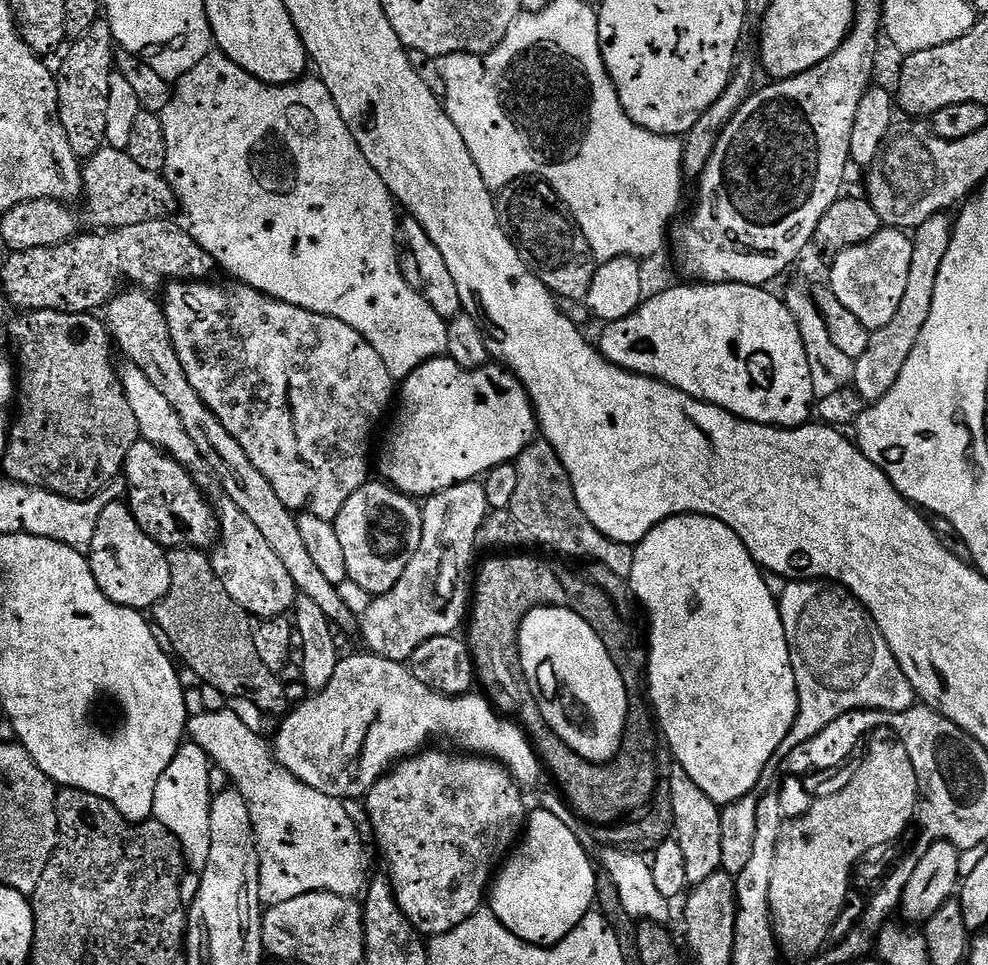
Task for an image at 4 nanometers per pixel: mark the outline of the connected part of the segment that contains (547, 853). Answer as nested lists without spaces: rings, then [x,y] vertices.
[[[539,806],[527,813],[522,839],[511,849],[490,885],[490,910],[519,940],[537,946],[551,946],[566,937],[593,911],[596,904],[597,865],[588,857],[589,849],[579,840],[577,830]]]

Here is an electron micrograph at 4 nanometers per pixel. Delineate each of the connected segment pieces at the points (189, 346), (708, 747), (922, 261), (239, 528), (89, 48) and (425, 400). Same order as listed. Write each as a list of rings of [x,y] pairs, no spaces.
[[[172,282],[162,292],[166,322],[170,326],[170,338],[174,342],[174,350],[178,350],[178,362],[182,362],[182,370],[186,370],[186,378],[190,378],[190,386],[198,390],[202,402],[210,406],[210,410],[222,422],[222,426],[226,426],[226,430],[234,434],[242,450],[246,450],[250,462],[254,462],[254,466],[262,470],[266,482],[274,486],[274,494],[282,498],[282,502],[292,513],[308,513],[315,518],[335,522],[342,506],[346,506],[350,494],[354,494],[370,480],[368,451],[372,448],[372,435],[375,434],[376,423],[383,418],[388,403],[391,400],[393,403],[394,400],[394,381],[390,370],[386,370],[386,362],[378,358],[378,350],[374,350],[374,346],[370,346],[370,342],[366,342],[366,338],[362,338],[358,330],[346,326],[346,322],[338,318],[330,318],[326,314],[314,314],[310,310],[290,306],[239,282],[212,283]]]
[[[672,516],[646,534],[640,543],[635,545],[634,570],[626,578],[632,585],[633,597],[648,615],[648,648],[646,647],[646,695],[650,707],[658,721],[659,731],[668,739],[668,748],[677,765],[686,770],[694,780],[694,785],[706,794],[716,805],[735,804],[743,796],[755,790],[756,784],[763,776],[767,763],[790,734],[795,724],[796,712],[799,710],[798,694],[795,688],[794,670],[791,666],[791,650],[788,646],[786,630],[780,617],[778,600],[771,596],[769,587],[763,581],[763,571],[750,550],[738,538],[726,522],[718,522],[713,516]]]
[[[951,215],[931,216],[925,224],[914,229],[912,245],[914,259],[910,261],[910,279],[906,281],[906,294],[902,303],[894,313],[894,318],[885,328],[872,333],[870,346],[866,354],[854,361],[856,369],[852,375],[852,384],[856,393],[866,402],[880,400],[898,382],[898,374],[902,374],[902,366],[906,366],[906,358],[918,343],[918,334],[922,334],[922,326],[926,326],[926,318],[930,318],[930,306],[934,306],[934,285],[938,283],[938,270],[946,259],[946,250],[950,250],[954,220]]]
[[[227,498],[218,504],[220,534],[218,543],[211,553],[212,568],[218,574],[222,586],[226,586],[226,594],[238,602],[253,618],[283,617],[296,607],[298,593],[294,586],[294,578],[282,566],[278,554],[267,544],[266,537],[260,533],[258,526],[234,506]]]
[[[104,18],[96,20],[73,44],[76,45],[64,56],[64,69],[56,76],[58,106],[74,154],[90,158],[106,144],[106,110],[110,110],[110,78],[114,75],[114,53],[118,45]]]
[[[447,358],[428,360],[422,366],[418,366],[418,370],[414,370],[399,385],[398,404],[399,400],[400,413],[396,416],[396,428],[392,428],[388,432],[388,441],[384,444],[384,457],[380,460],[380,472],[384,475],[381,477],[392,487],[413,498],[429,498],[438,492],[446,491],[448,487],[453,487],[455,484],[475,481],[494,467],[511,464],[517,456],[522,454],[522,450],[526,450],[526,446],[531,444],[538,436],[536,412],[532,408],[532,401],[528,398],[528,391],[522,387],[519,378],[513,372],[508,371],[507,367],[496,362],[489,362],[483,368],[466,369],[458,366],[458,362]]]

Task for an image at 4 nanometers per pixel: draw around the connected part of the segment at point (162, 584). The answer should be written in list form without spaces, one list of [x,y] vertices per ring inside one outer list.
[[[123,499],[110,502],[110,506],[106,506],[106,510],[102,510],[102,514],[98,518],[98,526],[94,530],[94,542],[90,542],[90,550],[86,555],[90,570],[94,574],[94,582],[98,582],[102,594],[106,594],[106,598],[110,598],[110,602],[114,602],[118,606],[152,610],[170,590],[168,552],[161,544],[154,542],[154,538],[150,538],[150,534],[146,534],[146,530],[142,530],[142,526],[138,526],[132,509]]]

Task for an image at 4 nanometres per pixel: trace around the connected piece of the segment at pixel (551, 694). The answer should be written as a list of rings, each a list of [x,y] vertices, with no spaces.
[[[568,612],[530,614],[528,624],[524,624],[520,631],[520,661],[530,690],[542,710],[542,718],[546,718],[554,734],[558,734],[574,754],[604,760],[604,756],[612,756],[612,752],[616,752],[616,744],[620,744],[620,724],[624,724],[623,709],[628,706],[628,691],[624,676],[616,676],[612,660],[604,656],[604,648],[600,648],[600,640],[588,632],[588,624],[580,624],[580,620],[576,620],[576,616],[568,616]]]

